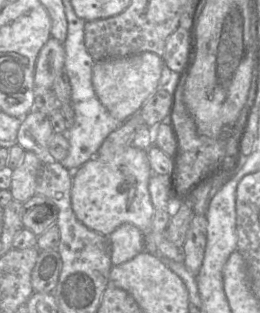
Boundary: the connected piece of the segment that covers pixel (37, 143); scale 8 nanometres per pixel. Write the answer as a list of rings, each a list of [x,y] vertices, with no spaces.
[[[30,110],[22,118],[16,142],[25,151],[33,152],[42,164],[53,163],[56,160],[48,151],[48,140],[53,132],[46,115]]]

